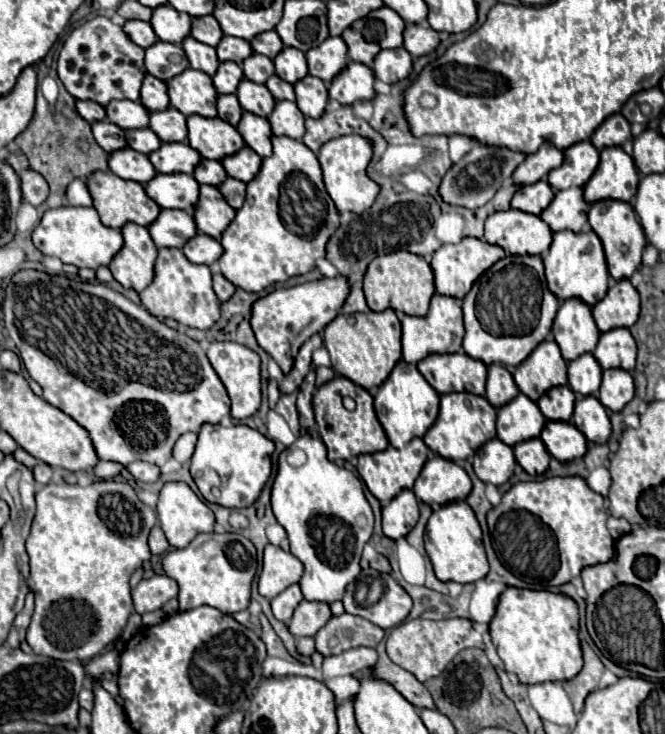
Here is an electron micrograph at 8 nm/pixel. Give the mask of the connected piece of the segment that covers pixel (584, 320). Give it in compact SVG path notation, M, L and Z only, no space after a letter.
M564 299L558 309L558 315L554 319L552 335L554 335L556 343L560 345L566 361L572 361L576 357L580 357L582 353L592 353L598 343L598 337L600 337L598 327L592 319L592 307L588 307L588 303L580 303L580 299Z

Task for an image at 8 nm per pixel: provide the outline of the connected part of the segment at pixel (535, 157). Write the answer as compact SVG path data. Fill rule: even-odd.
M542 143L536 153L526 155L526 159L516 167L516 171L512 173L514 185L520 187L536 183L560 165L562 165L562 151L558 151L552 143Z

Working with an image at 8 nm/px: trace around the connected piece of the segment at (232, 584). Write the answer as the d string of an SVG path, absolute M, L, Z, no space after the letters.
M202 533L184 549L174 549L164 557L164 571L180 585L180 611L212 605L226 615L248 609L252 579L256 575L256 549L238 533Z

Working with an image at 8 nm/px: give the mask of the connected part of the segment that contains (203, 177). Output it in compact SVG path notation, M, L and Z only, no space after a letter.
M202 159L202 161L196 165L196 171L192 173L192 177L194 177L198 183L218 187L218 185L226 179L226 171L224 171L224 167L220 165L220 161Z

